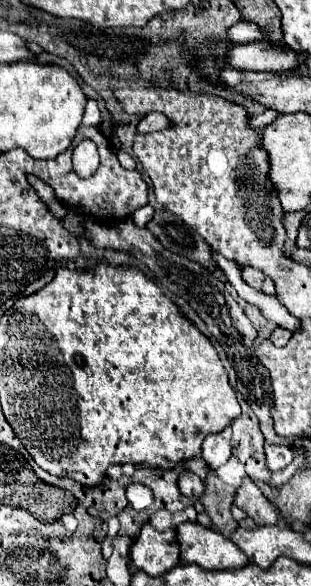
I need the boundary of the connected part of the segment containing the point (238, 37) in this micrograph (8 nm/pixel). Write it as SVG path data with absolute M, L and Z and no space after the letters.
M246 20L232 26L228 36L230 36L230 40L234 40L238 44L252 42L252 40L264 40L264 42L268 40L268 34L264 34L264 30L258 24L252 24L252 22L246 22Z

